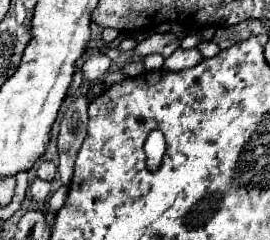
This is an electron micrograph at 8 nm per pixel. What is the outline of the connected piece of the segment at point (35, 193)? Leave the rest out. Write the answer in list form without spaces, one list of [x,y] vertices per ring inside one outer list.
[[[33,179],[31,183],[31,197],[35,201],[45,201],[51,193],[51,183],[45,181],[45,179]]]

